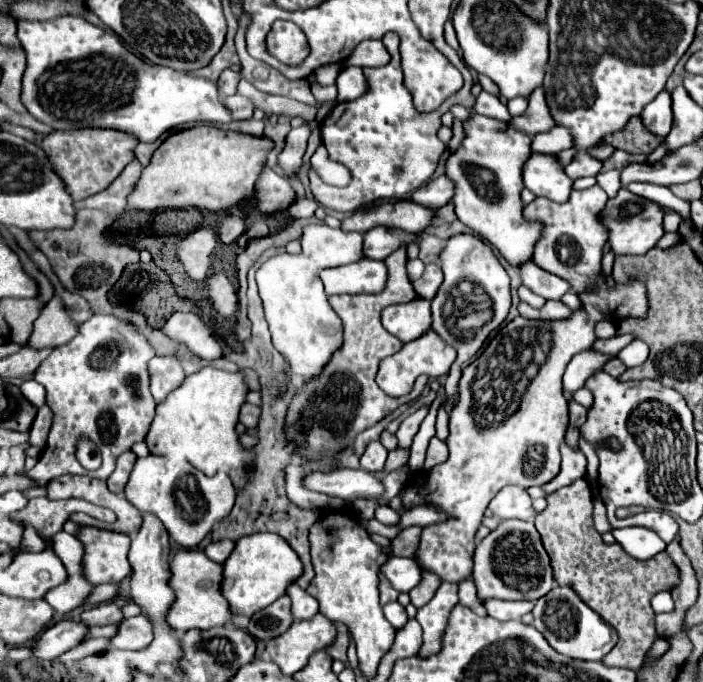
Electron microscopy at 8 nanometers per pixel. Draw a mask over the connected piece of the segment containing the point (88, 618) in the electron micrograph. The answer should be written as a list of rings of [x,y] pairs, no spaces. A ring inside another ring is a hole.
[[[114,602],[108,604],[100,604],[100,606],[92,606],[92,608],[84,608],[78,614],[78,620],[84,620],[84,624],[88,626],[104,626],[104,624],[118,624],[122,620],[122,612]]]

